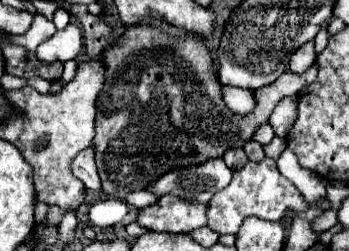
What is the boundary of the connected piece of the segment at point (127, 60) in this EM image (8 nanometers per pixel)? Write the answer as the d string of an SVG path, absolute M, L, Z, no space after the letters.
M137 25L133 29L127 29L121 37L117 37L117 41L105 49L103 53L103 65L105 65L105 85L101 89L101 93L97 95L97 103L95 103L95 109L97 109L97 115L95 115L95 137L93 137L93 147L95 147L95 163L97 163L97 171L99 171L99 177L101 177L101 191L111 197L111 199L125 199L127 193L131 191L137 191L137 189L143 189L147 187L149 183L155 183L161 175L173 171L173 169L183 169L183 167L193 167L193 165L203 165L207 159L221 159L225 155L227 149L235 149L235 147L243 147L247 141L253 139L255 131L259 125L267 123L269 121L269 115L273 113L275 105L283 99L283 97L289 97L289 95L295 95L299 91L299 87L307 85L309 79L315 79L315 65L311 69L307 69L305 75L295 75L291 71L283 73L275 83L255 91L255 109L247 115L235 115L233 111L227 109L225 101L223 101L223 85L219 83L219 73L217 73L217 67L215 67L215 61L209 53L209 49L205 47L205 43L201 39L195 39L195 37L187 37L187 35L171 35L171 33L163 33L159 31L157 27L153 25Z

